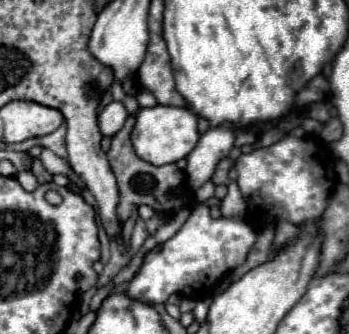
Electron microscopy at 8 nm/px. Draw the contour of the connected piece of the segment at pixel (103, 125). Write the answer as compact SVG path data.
M110 102L98 116L98 128L104 136L114 136L126 122L128 112L122 102Z

